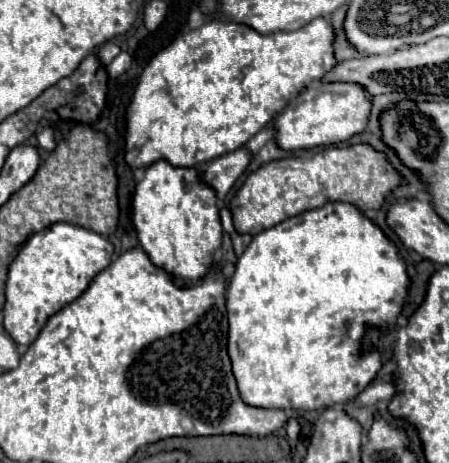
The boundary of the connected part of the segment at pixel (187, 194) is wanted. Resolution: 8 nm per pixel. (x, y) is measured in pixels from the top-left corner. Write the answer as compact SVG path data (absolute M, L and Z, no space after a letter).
M159 159L151 163L145 177L137 183L133 197L133 225L141 247L147 251L149 259L171 273L179 283L199 283L213 263L213 251L221 245L221 219L217 209L217 195L211 185L203 181L203 171L199 167L173 167L169 161Z

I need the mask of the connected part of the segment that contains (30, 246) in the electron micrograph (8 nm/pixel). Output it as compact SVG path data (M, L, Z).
M65 221L53 223L51 227L45 227L43 231L29 237L27 243L23 243L23 247L19 249L13 263L9 265L7 303L3 307L5 331L13 337L15 343L31 345L37 339L43 325L47 323L47 319L51 315L55 315L59 309L63 309L65 305L69 305L71 301L75 301L87 289L91 279L111 263L111 257L113 257L113 245L109 239L105 239L103 235L89 231L81 225L73 225L73 223L65 223Z

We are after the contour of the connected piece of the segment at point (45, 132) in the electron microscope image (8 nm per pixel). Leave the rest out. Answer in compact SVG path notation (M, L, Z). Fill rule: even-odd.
M49 124L39 131L37 134L38 147L50 152L56 147L56 142L54 141L54 126Z

